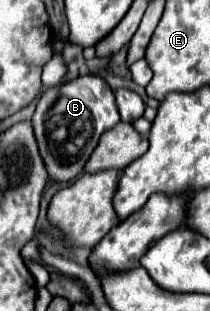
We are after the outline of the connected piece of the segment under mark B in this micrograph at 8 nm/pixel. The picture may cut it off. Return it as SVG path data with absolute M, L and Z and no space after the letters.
M83 74L67 84L45 90L31 120L49 176L63 182L83 174L81 170L97 146L99 136L119 122L119 112L111 86L101 76Z

